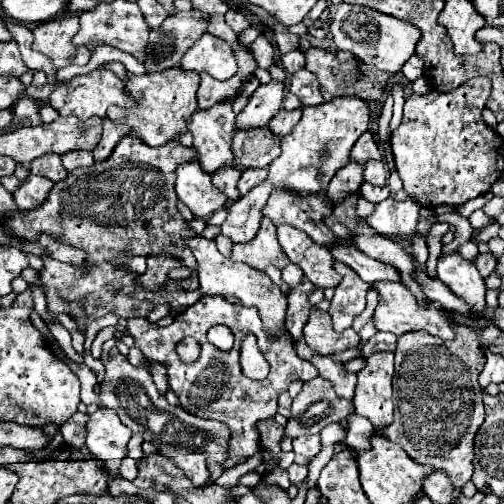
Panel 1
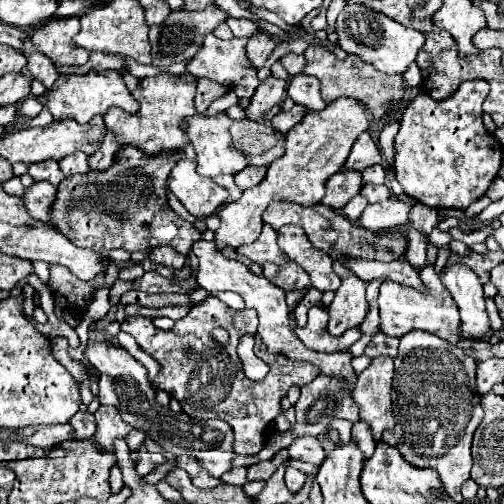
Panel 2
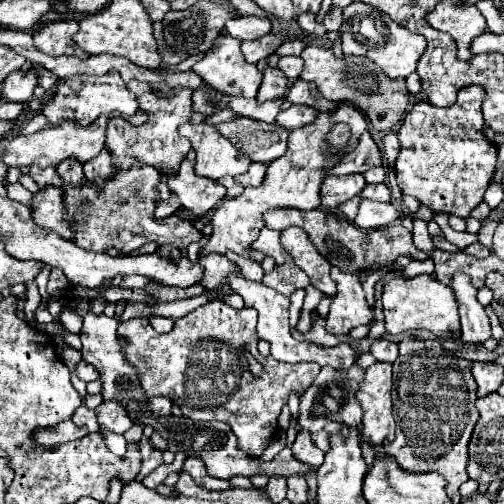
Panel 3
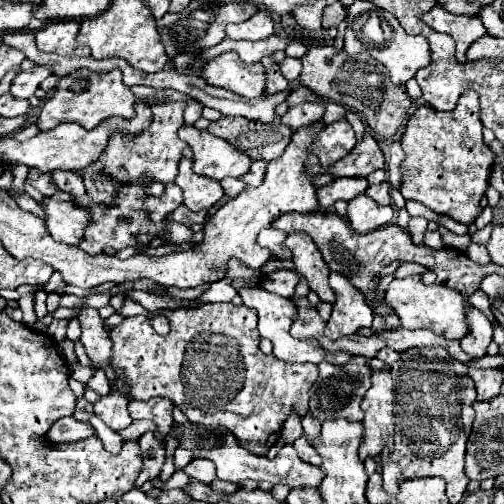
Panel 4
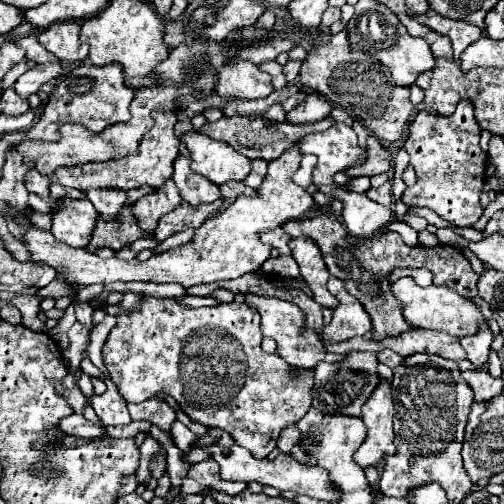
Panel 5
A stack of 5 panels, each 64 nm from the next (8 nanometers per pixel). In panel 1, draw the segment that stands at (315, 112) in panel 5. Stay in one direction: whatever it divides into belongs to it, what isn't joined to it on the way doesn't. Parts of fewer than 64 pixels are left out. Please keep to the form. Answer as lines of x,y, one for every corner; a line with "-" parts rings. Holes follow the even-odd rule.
298,108
298,110
292,110
292,112
280,110
280,112
270,120
268,128
272,130
274,136
284,138
284,136
288,136
288,134
294,130
294,126
296,126
298,122
300,122
300,108

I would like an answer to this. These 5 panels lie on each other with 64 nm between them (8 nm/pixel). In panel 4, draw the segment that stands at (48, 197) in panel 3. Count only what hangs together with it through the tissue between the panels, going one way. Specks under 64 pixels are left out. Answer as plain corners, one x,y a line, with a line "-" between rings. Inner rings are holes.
56,190
44,200
44,224
54,240
64,244
78,244
84,234
84,224
88,224
88,212
74,208
74,198
68,192

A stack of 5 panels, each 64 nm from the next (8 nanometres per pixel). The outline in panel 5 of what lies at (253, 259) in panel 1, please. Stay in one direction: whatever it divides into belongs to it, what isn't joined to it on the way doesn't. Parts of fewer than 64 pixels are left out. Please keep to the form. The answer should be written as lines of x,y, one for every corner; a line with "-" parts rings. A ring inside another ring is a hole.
274,228
274,230
264,230
260,234
260,240
264,244
270,244
272,248
276,248
280,254
290,254
290,248
288,248
288,240
292,236
288,236
282,228

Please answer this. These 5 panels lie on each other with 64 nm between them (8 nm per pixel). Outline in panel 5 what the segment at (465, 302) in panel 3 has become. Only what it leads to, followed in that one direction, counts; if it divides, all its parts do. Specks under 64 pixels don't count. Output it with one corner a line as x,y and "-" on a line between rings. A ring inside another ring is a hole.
480,324
478,332
474,336
460,338
460,344
468,354
468,360
474,362
474,366
480,366
480,364
484,364
488,360
492,338
494,338
494,334
486,324

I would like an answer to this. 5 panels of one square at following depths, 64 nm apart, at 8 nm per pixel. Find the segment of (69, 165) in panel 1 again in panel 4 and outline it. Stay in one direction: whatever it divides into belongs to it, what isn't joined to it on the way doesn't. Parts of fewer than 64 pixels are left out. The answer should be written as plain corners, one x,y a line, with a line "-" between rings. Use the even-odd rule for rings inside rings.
54,170
52,172
54,182
60,190
66,190
72,196
82,196
86,192
84,184
82,184
82,176
78,176
76,170

